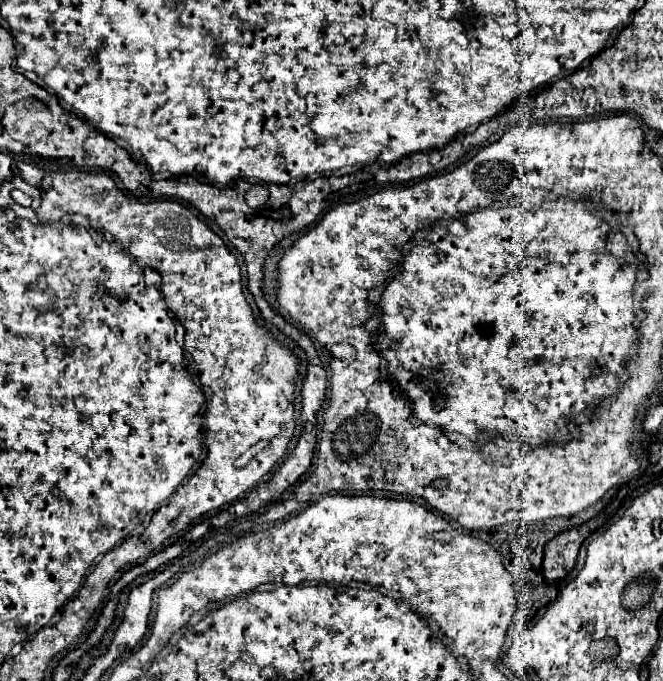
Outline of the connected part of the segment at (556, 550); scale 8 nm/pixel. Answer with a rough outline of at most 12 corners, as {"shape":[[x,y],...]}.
{"shape":[[586,523],[556,535],[544,547],[546,585],[562,581],[590,535]]}

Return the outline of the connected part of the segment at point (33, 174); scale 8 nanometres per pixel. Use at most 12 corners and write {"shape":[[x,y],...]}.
{"shape":[[24,161],[16,165],[24,182],[41,187],[43,169]]}

